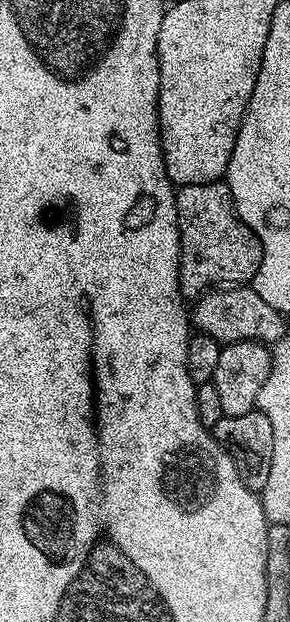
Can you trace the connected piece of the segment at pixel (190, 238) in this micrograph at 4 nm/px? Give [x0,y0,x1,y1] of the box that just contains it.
[176,182,262,301]

